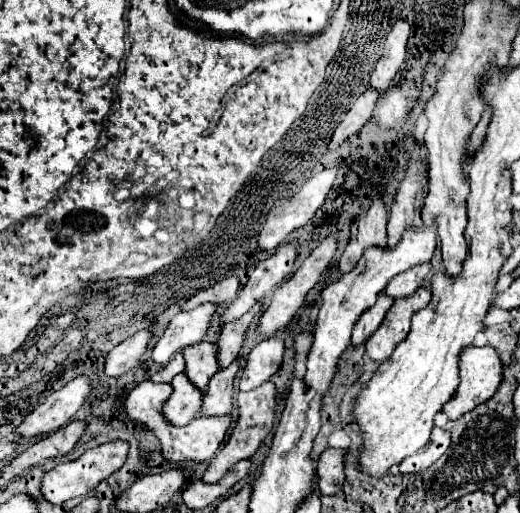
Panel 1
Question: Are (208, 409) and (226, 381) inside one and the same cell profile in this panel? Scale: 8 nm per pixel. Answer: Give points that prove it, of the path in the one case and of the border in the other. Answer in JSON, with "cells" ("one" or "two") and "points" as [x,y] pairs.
{"cells":"one","points":[[218,395]]}

